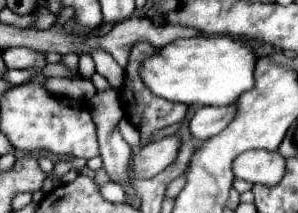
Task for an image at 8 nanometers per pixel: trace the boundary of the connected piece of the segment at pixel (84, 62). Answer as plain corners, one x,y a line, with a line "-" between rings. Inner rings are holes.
81,54
79,56
79,76
81,78
91,78
95,74
95,64
91,60
89,54

